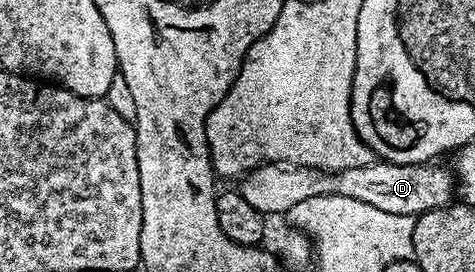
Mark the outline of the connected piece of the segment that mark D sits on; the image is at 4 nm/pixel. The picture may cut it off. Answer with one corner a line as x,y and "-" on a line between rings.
377,160
358,168
316,170
312,166
266,162
243,175
238,189
242,196
246,196
247,202
265,216
284,216
294,208
294,204
302,204
302,200
324,200
329,196
336,200
362,200
362,204
370,204
382,212
419,216
453,201
458,186
453,171
436,165
440,164
394,164

